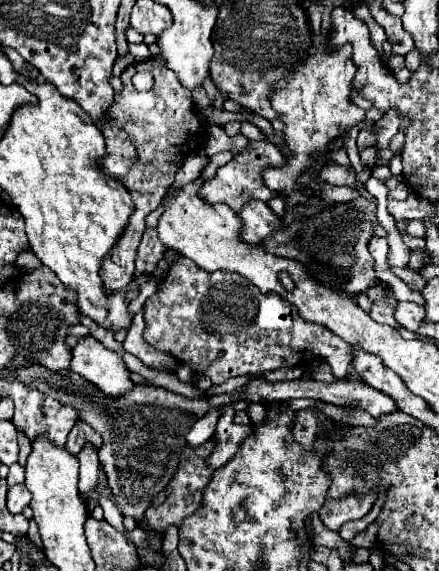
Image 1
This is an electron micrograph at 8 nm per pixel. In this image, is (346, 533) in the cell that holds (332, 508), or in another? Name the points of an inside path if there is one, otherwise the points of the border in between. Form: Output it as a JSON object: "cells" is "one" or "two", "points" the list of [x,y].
{"cells":"two","points":[[339,532],[340,528],[344,524],[347,524],[350,521],[360,520],[364,516],[366,516],[372,509],[373,505],[375,504],[377,496]]}

